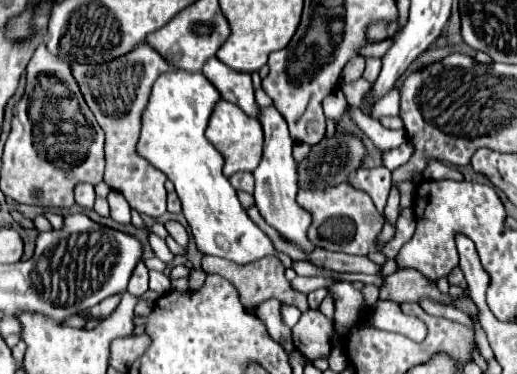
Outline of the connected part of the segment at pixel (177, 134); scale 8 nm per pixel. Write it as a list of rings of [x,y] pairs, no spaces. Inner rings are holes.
[[[181,69],[163,73],[151,87],[149,103],[141,115],[137,155],[175,183],[183,203],[183,215],[191,227],[195,245],[203,255],[223,257],[241,265],[255,263],[267,255],[277,255],[285,268],[291,268],[291,258],[273,249],[269,237],[241,207],[235,189],[221,173],[223,157],[205,137],[209,117],[219,99],[219,91],[201,73],[187,73]]]

